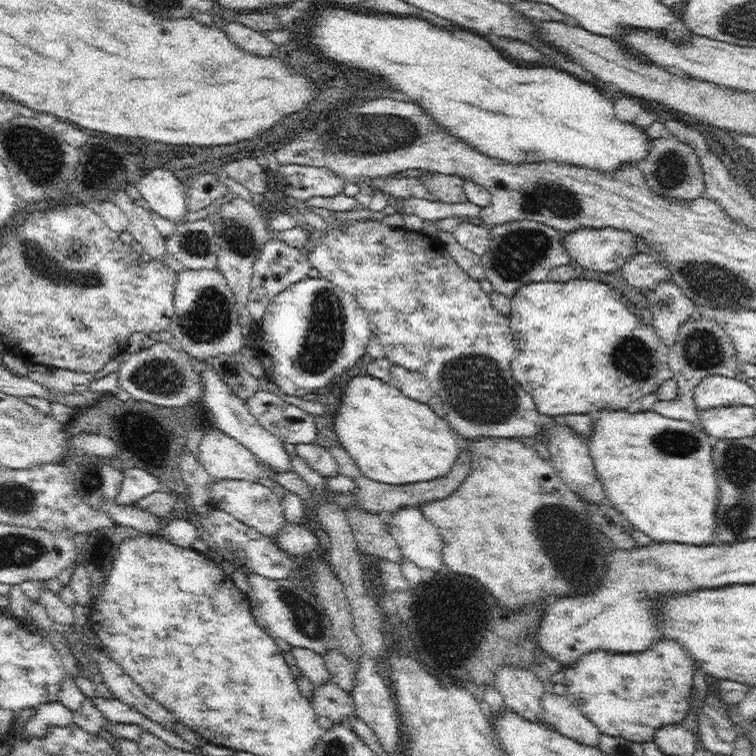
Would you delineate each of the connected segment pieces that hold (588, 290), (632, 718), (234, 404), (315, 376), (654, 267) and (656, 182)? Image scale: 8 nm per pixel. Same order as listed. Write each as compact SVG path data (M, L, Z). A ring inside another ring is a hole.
M574 278L569 282L545 281L531 283L522 286L516 294L511 296L511 313L508 315L510 328L515 334L515 354L511 362L513 377L518 384L533 398L537 411L543 417L557 417L566 414L590 414L590 412L598 413L604 408L608 410L625 409L630 402L650 394L657 392L658 387L665 381L672 378L672 371L668 366L669 348L659 339L652 323L648 320L647 313L641 312L636 306L630 306L626 296L622 296L618 291L610 288L608 284L602 282L585 280L582 278Z
M660 638L654 646L634 654L612 654L611 652L590 652L576 664L563 668L565 696L579 712L586 716L602 735L622 737L632 742L652 741L660 728L670 724L681 724L690 709L690 692L693 688L693 674L697 665L688 650L674 639Z
M193 359L193 364L200 371L202 385L204 385L200 401L214 414L216 427L252 451L263 466L269 466L273 472L280 474L290 472L292 470L290 455L288 455L290 447L258 422L258 419L248 410L246 403L221 381L220 375L210 365L202 363L198 359Z
M309 278L292 284L276 299L268 302L268 308L259 325L262 328L262 348L258 353L265 375L288 396L306 396L317 393L338 374L350 370L367 354L367 344L372 336L368 314L360 308L357 301L335 286L332 282L320 278Z
M634 254L622 265L624 279L640 293L654 291L660 282L670 281L672 275L668 267L652 258L650 254Z
M676 137L654 139L648 149L648 154L636 165L643 172L646 184L660 196L686 202L686 200L694 200L694 198L700 198L705 194L705 180L699 156L689 144Z

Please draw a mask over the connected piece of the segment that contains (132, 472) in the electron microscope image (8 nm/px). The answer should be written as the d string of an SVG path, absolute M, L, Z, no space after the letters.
M126 468L117 498L117 505L135 505L138 500L165 489L157 477L140 468Z

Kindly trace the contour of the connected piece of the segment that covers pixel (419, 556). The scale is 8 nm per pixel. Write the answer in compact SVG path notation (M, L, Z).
M416 505L404 506L386 518L387 530L401 548L404 558L434 572L444 569L440 531Z

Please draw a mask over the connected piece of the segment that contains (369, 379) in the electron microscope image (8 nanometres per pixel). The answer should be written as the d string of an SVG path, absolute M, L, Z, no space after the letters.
M368 374L350 378L344 389L345 392L342 396L342 404L334 418L333 427L339 438L339 442L355 460L355 464L361 470L362 475L367 476L376 482L387 484L416 484L416 482L430 482L430 480L434 480L434 478L442 478L442 476L448 474L450 468L456 464L456 458L458 458L458 454L460 454L462 449L458 444L458 434L452 427L450 427L448 419L438 416L434 410L432 410L432 407L428 406L427 402L418 402L417 400L402 394L402 391L394 387L391 383L382 382L381 380L378 380L378 378L374 378Z

